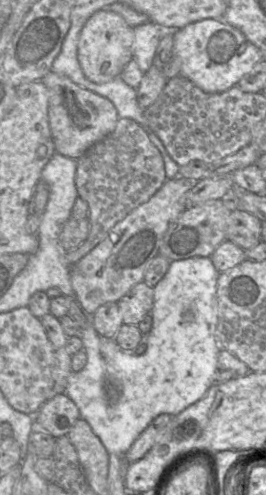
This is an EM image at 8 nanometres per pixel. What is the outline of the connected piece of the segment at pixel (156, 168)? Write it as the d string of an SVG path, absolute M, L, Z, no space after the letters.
M119 118L111 134L77 159L75 185L78 195L88 204L90 230L78 248L67 251L68 263L74 265L89 253L116 223L147 202L166 180L163 158L144 129L133 119Z

